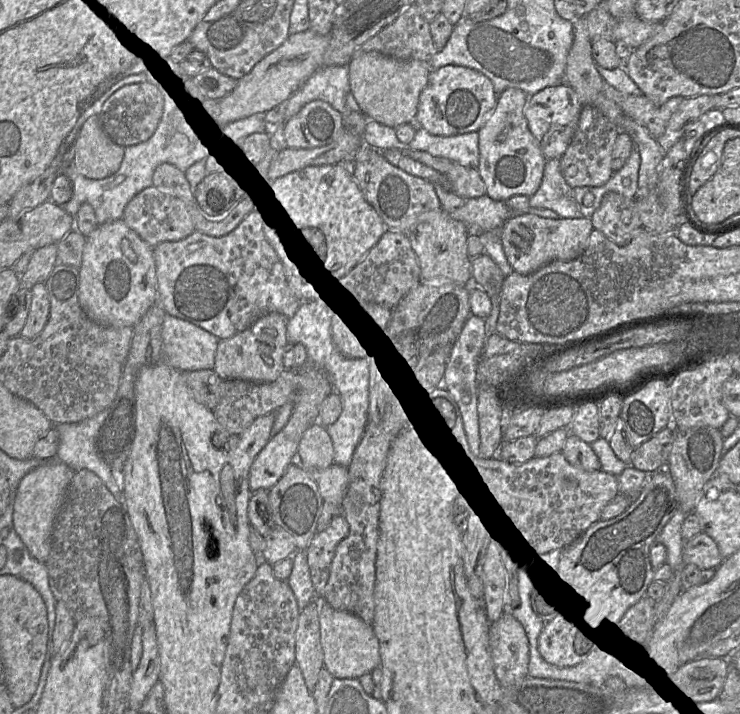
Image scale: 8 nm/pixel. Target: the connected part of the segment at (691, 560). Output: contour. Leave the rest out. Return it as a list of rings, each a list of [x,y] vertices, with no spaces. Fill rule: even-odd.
[[[704,531],[685,540],[682,559],[686,564],[694,564],[701,570],[717,568],[723,561],[716,542]]]

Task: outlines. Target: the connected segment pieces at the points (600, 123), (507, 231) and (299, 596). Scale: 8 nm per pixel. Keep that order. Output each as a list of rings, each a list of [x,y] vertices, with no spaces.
[[[591,105],[583,106],[574,136],[560,158],[561,173],[570,187],[600,187],[610,179],[614,173],[611,166],[612,151],[619,132],[617,125],[598,108]]]
[[[525,213],[512,214],[501,226],[499,235],[513,271],[528,275],[552,261],[568,261],[579,257],[586,249],[593,229],[589,217],[551,219]]]
[[[297,550],[290,557],[294,559],[294,565],[287,583],[293,591],[299,610],[302,611],[315,598],[307,553],[306,550]]]

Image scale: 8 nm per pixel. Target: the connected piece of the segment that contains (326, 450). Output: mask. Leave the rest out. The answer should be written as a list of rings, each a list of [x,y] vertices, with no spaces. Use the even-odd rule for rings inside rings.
[[[314,423],[301,436],[297,459],[302,467],[325,469],[334,463],[334,449],[326,429]]]

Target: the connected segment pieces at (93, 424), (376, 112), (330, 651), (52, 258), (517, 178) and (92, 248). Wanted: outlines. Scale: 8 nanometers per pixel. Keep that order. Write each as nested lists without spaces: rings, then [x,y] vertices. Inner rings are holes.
[[[110,406],[97,415],[75,423],[56,424],[59,442],[56,459],[73,471],[88,470],[97,475],[118,502],[122,503],[122,492],[118,489],[111,472],[96,453],[96,432],[108,416]]]
[[[376,51],[358,52],[347,64],[350,92],[360,111],[370,120],[396,128],[414,123],[419,97],[428,82],[430,63],[396,59]]]
[[[321,603],[320,611],[321,645],[324,652],[324,666],[335,679],[359,679],[381,666],[379,641],[372,625],[359,617]]]
[[[49,244],[35,250],[26,270],[19,276],[23,287],[32,287],[38,282],[45,282],[57,264],[57,245]]]
[[[507,88],[497,98],[493,111],[479,129],[478,171],[493,200],[507,201],[516,195],[531,197],[539,189],[547,159],[530,132],[525,117],[529,96],[518,88]]]
[[[122,219],[99,225],[89,236],[79,268],[79,303],[95,322],[111,327],[134,327],[157,301],[153,248]]]

